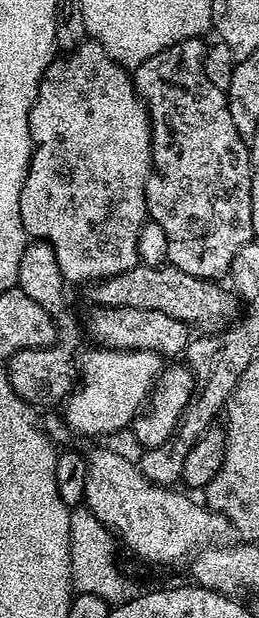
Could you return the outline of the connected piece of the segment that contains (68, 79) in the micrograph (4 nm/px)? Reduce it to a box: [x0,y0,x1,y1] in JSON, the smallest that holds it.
[20,40,152,284]

